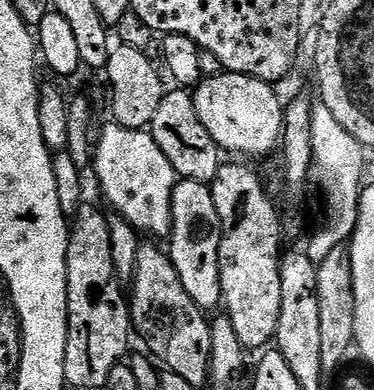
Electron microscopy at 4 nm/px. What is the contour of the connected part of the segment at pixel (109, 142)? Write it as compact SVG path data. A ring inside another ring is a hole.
M109 124L104 131L99 131L98 141L94 146L94 175L104 198L116 209L119 217L125 218L133 229L141 235L153 234L156 238L167 239L172 233L172 197L178 181L174 164L166 160L162 148L147 129L131 130L125 126Z

